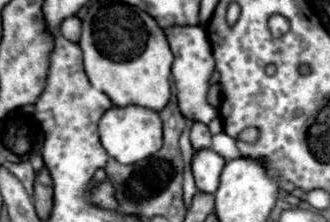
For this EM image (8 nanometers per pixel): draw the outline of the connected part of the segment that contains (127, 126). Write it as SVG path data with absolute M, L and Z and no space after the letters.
M127 106L105 112L105 116L99 122L99 138L103 148L111 158L115 158L121 164L135 164L139 160L145 160L147 156L153 156L161 144L163 144L163 124L157 112L141 108L141 106Z

